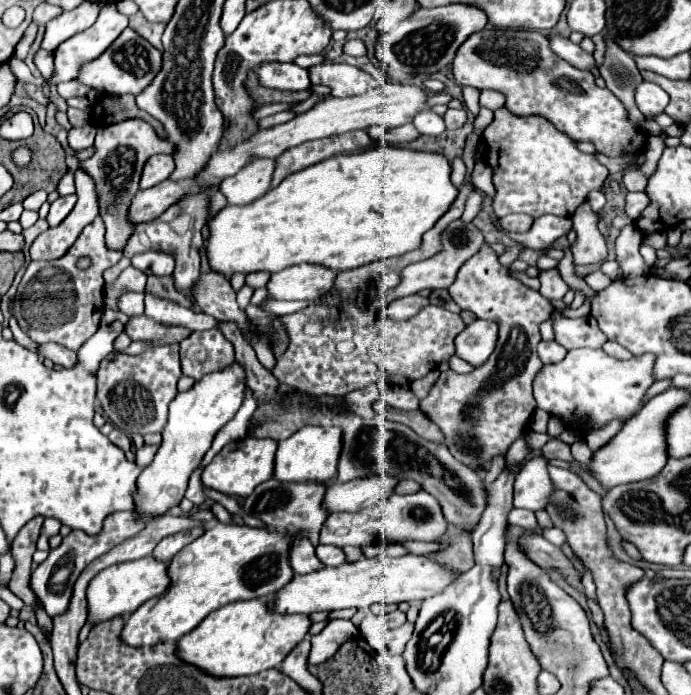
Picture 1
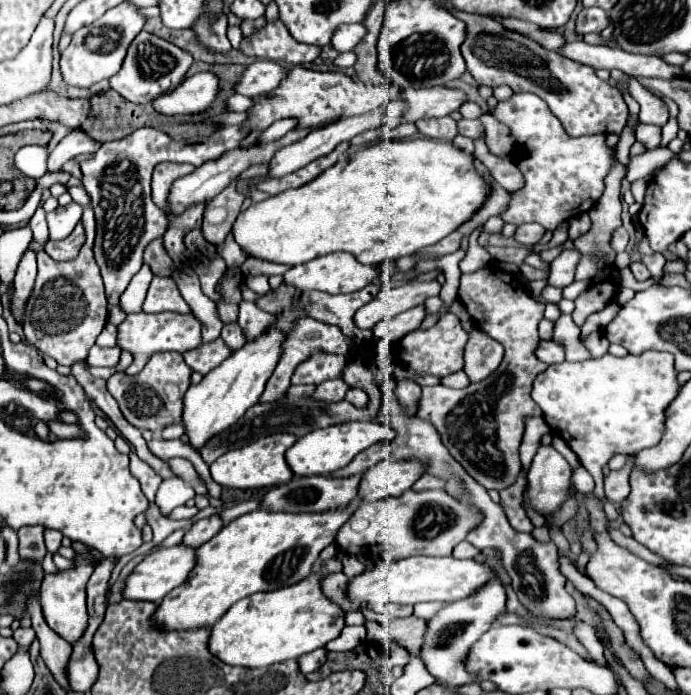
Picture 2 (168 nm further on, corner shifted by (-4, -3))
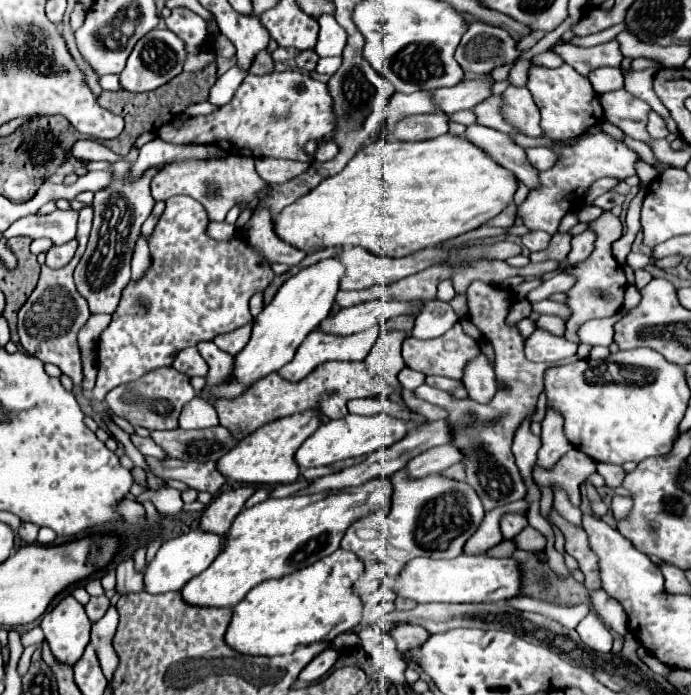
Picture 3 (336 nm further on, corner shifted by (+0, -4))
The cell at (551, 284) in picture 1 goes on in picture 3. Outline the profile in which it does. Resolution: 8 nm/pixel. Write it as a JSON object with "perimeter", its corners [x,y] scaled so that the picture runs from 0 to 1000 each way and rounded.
{"perimeter":[[[845,331],[842,337],[831,340],[831,342],[828,342],[828,360],[825,360],[825,365],[819,368],[816,383],[819,383],[819,386],[828,386],[828,383],[836,383],[839,377],[845,377],[845,374],[854,368],[857,357],[860,357],[860,342],[863,342],[863,340],[860,340],[857,331]]]}

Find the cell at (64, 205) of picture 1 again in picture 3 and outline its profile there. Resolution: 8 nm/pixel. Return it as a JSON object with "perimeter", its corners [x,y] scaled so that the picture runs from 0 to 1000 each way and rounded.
{"perimeter":[[[78,302],[67,311],[38,311],[20,319],[9,334],[6,342],[38,340],[45,344],[69,342],[75,351],[93,351],[110,340],[110,302]]]}

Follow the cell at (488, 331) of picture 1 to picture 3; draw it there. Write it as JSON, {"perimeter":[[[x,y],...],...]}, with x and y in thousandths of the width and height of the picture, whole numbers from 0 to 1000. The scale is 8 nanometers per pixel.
{"perimeter":[[[695,506],[689,515],[683,515],[671,529],[669,544],[677,570],[689,578],[706,578],[712,567],[718,564],[718,541],[715,541],[715,524],[703,515],[700,506]]]}

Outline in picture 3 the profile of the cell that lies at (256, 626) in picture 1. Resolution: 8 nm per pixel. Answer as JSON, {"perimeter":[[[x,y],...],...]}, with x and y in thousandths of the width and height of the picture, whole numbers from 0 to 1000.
{"perimeter":[[[486,791],[452,814],[405,832],[405,837],[382,837],[359,852],[347,872],[336,875],[324,924],[344,941],[356,944],[408,944],[423,941],[431,929],[454,924],[480,924],[489,912],[509,906],[521,895],[524,866],[509,852],[509,840],[524,826],[521,803],[501,791]]]}

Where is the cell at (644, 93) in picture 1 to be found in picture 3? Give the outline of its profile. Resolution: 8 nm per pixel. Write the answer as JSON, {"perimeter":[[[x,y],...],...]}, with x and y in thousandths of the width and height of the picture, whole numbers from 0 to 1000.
{"perimeter":[[[946,158],[938,161],[938,193],[941,193],[944,199],[964,199],[964,196],[967,196],[964,176],[961,176]]]}

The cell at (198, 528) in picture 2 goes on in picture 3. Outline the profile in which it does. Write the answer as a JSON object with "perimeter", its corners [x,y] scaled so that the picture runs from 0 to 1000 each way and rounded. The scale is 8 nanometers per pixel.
{"perimeter":[[[342,702],[321,708],[307,719],[307,725],[298,728],[289,745],[289,763],[307,765],[307,768],[327,768],[344,737],[353,731],[353,722],[368,711],[368,702]]]}

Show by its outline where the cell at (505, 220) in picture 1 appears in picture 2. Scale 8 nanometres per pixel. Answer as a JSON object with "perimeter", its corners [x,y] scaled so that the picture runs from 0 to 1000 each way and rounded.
{"perimeter":[[[758,321],[747,329],[747,338],[744,344],[753,350],[753,353],[761,353],[761,355],[770,355],[776,353],[787,338],[787,329],[784,324],[776,324],[776,321]]]}

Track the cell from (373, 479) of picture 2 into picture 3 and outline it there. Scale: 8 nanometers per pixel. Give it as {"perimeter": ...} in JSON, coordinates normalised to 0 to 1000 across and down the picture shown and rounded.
{"perimeter":[[[643,639],[643,642],[628,642],[622,647],[599,656],[596,662],[590,662],[585,676],[588,676],[590,688],[605,691],[605,688],[616,688],[622,682],[634,682],[660,665],[666,665],[666,650],[654,639]]]}

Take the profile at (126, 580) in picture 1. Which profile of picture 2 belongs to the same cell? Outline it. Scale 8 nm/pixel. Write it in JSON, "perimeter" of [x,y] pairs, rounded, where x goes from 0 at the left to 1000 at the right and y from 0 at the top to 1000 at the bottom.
{"perimeter":[[[263,781],[252,787],[237,787],[229,790],[217,799],[211,799],[191,822],[191,827],[182,833],[179,845],[179,862],[194,862],[194,865],[234,865],[252,845],[263,842],[275,822],[284,816],[284,790],[269,787]]]}

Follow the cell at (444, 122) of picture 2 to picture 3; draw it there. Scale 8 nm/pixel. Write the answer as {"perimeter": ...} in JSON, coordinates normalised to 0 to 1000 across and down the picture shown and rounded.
{"perimeter":[[[608,164],[576,176],[570,196],[576,201],[625,201],[648,193],[651,167],[645,164]]]}

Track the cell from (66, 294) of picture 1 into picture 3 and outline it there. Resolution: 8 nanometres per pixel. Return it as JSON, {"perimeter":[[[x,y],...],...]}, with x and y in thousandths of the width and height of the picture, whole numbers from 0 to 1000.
{"perimeter":[[[122,296],[116,302],[116,314],[113,314],[110,368],[93,386],[84,386],[84,388],[75,388],[64,380],[52,417],[43,423],[43,429],[26,449],[26,483],[29,483],[32,501],[61,521],[81,524],[113,555],[119,553],[119,512],[116,512],[116,498],[113,498],[113,478],[130,458],[130,440],[127,440],[124,429],[116,426],[116,420],[110,417],[104,394],[124,360],[130,325],[133,325],[133,299]]]}

